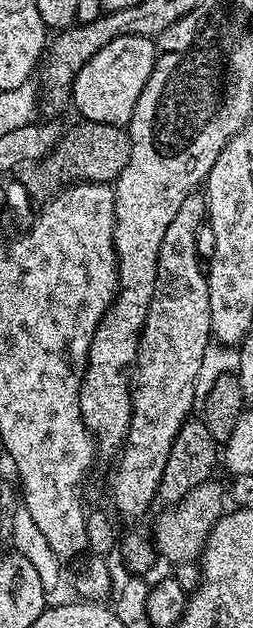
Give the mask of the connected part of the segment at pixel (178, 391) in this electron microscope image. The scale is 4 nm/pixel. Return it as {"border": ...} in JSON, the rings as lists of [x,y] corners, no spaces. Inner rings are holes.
{"border":[[[195,191],[188,195],[188,199],[184,199],[184,203],[180,203],[180,211],[176,211],[176,215],[172,219],[172,223],[168,227],[168,232],[164,235],[164,243],[160,245],[160,259],[156,267],[156,287],[154,294],[150,300],[148,307],[148,315],[146,322],[142,328],[142,332],[138,338],[138,360],[136,362],[136,372],[132,377],[132,419],[128,427],[128,435],[126,436],[126,444],[120,450],[122,458],[118,461],[118,466],[114,469],[114,474],[110,477],[110,497],[114,500],[114,505],[126,517],[138,517],[150,503],[158,497],[158,488],[162,482],[164,475],[164,467],[168,463],[168,455],[172,455],[172,443],[176,443],[176,435],[180,431],[180,427],[191,416],[190,408],[196,403],[196,383],[200,370],[200,363],[203,362],[205,349],[212,344],[212,334],[210,332],[210,303],[208,301],[208,283],[206,282],[206,273],[204,265],[198,262],[198,232],[203,232],[204,222],[207,220],[206,198],[201,192]]]}

